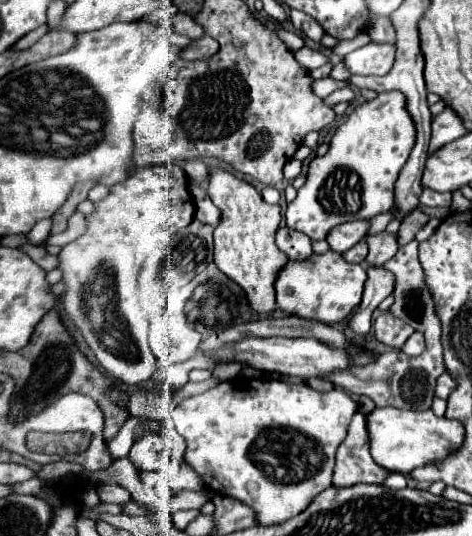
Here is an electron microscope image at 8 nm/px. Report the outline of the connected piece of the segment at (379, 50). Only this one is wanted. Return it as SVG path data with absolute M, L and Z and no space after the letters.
M368 43L348 53L344 65L352 75L386 75L394 65L394 45Z

